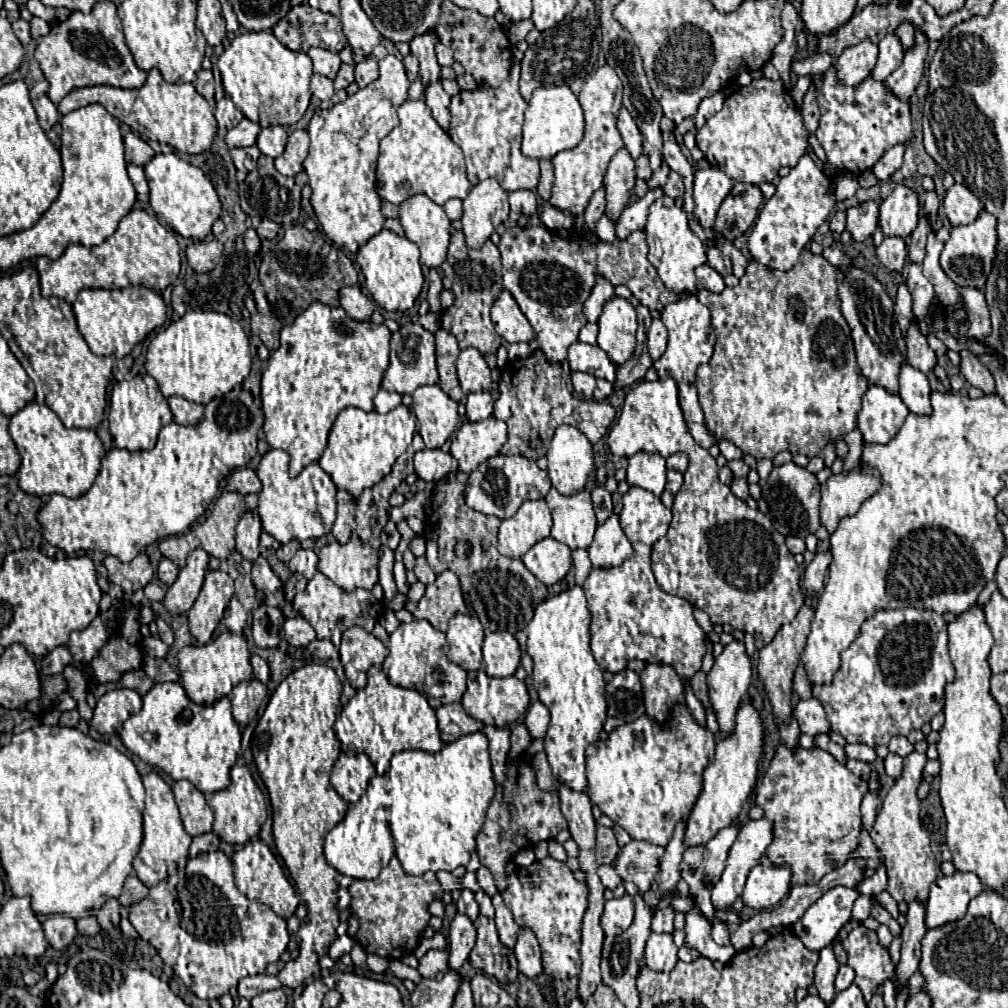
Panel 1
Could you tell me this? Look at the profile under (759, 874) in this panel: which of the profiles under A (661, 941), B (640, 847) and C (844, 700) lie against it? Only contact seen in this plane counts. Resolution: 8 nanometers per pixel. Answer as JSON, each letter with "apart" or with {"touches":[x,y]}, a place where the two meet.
{"A":"apart","B":"apart","C":"apart"}

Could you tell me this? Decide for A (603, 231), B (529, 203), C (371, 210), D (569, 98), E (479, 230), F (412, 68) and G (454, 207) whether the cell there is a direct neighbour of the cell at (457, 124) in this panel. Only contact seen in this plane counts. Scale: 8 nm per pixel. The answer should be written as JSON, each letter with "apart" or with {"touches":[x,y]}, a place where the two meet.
{"A":"apart","B":{"touches":[522,188]},"C":"apart","D":{"touches":[521,138]},"E":{"touches":[494,179]},"F":"apart","G":"apart"}

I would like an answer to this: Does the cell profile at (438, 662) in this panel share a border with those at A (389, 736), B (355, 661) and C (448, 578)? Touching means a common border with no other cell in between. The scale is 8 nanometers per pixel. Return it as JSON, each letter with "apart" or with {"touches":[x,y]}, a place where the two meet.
{"A":{"touches":[408,688]},"B":{"touches":[387,654]},"C":{"touches":[430,624]}}

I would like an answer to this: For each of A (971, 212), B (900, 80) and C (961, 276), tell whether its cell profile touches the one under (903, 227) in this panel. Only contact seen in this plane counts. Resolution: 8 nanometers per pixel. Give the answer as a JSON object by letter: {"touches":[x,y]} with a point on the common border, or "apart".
{"A":"apart","B":"apart","C":"apart"}

